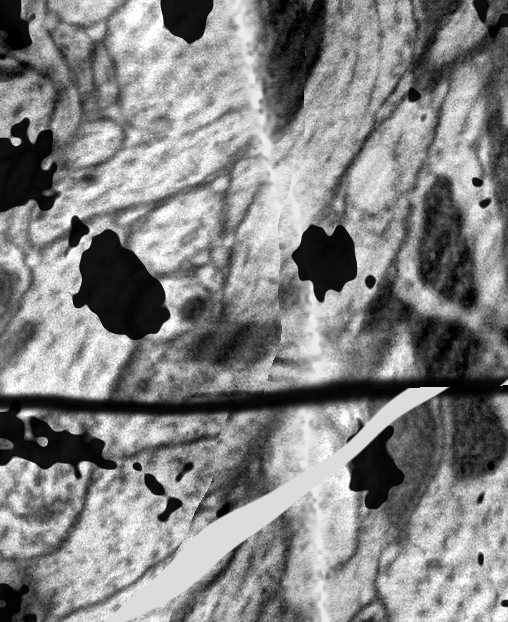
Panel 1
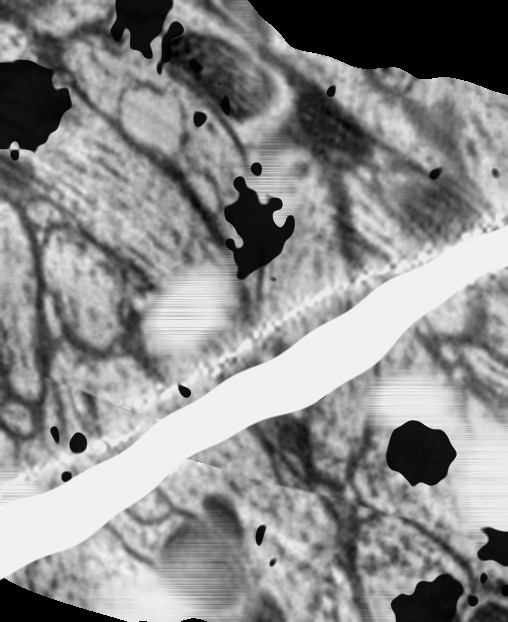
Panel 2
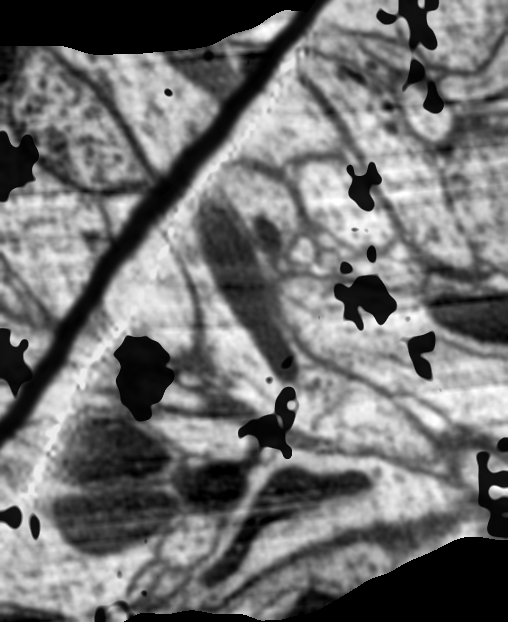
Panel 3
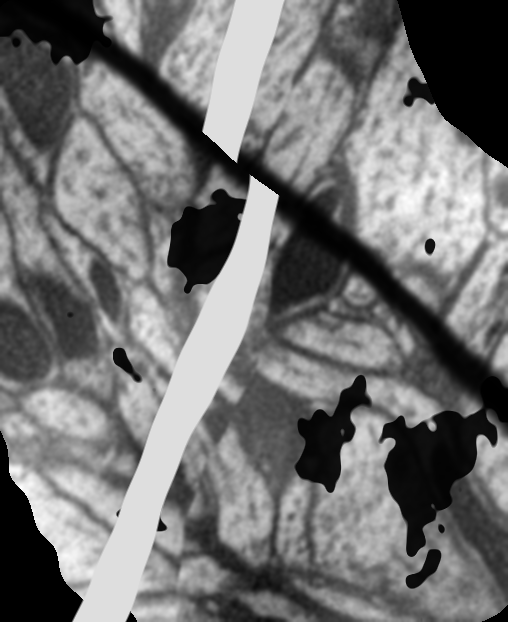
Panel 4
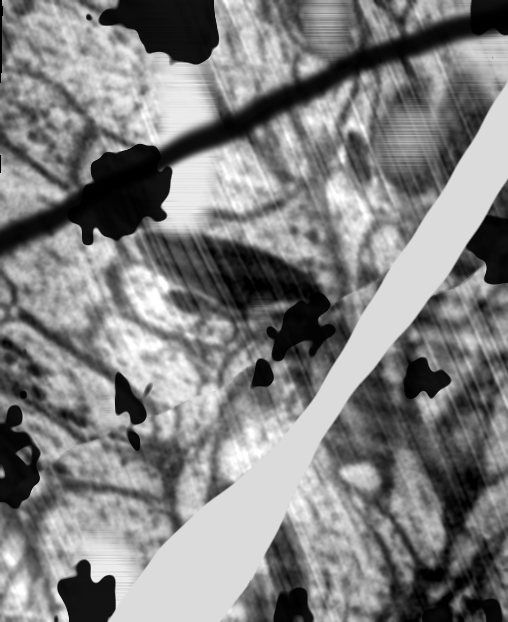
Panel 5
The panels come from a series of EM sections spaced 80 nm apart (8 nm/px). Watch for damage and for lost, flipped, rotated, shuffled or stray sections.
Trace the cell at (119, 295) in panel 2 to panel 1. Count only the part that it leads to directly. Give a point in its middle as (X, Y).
(161, 240)

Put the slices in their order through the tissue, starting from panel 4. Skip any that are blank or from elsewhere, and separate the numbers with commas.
4, 5, 3, 1, 2

